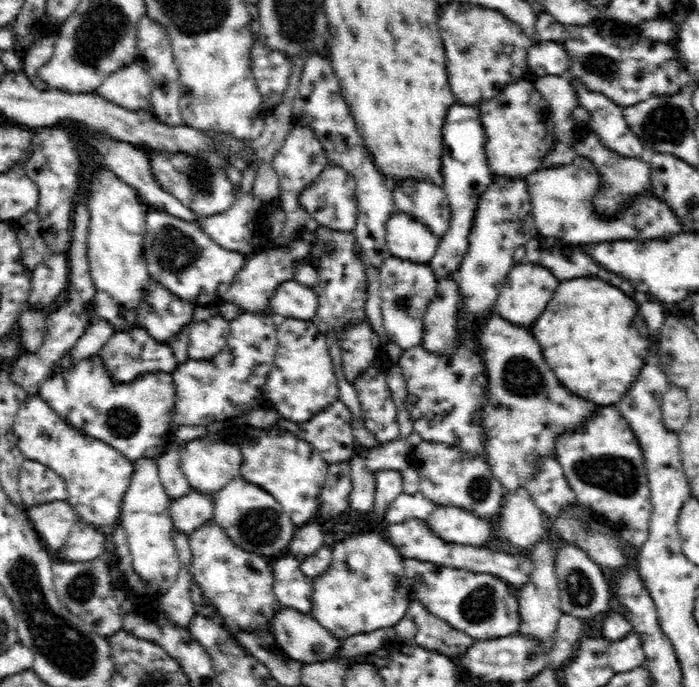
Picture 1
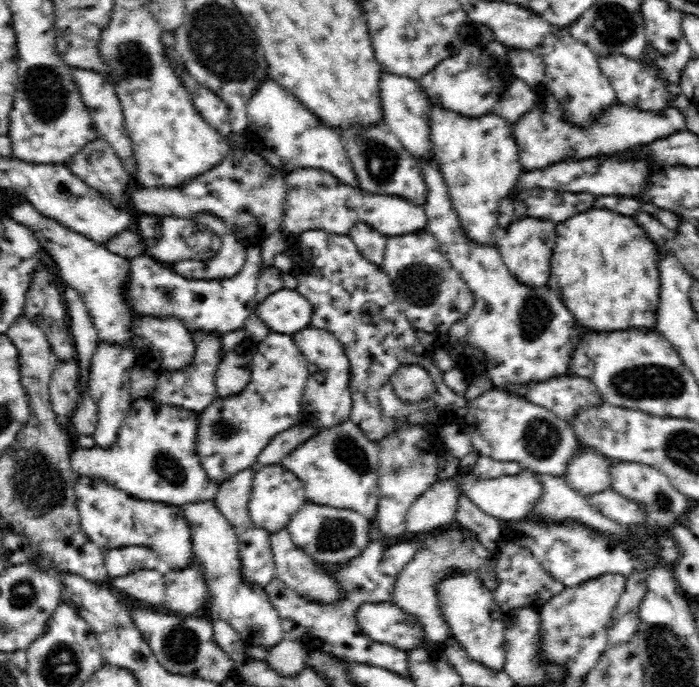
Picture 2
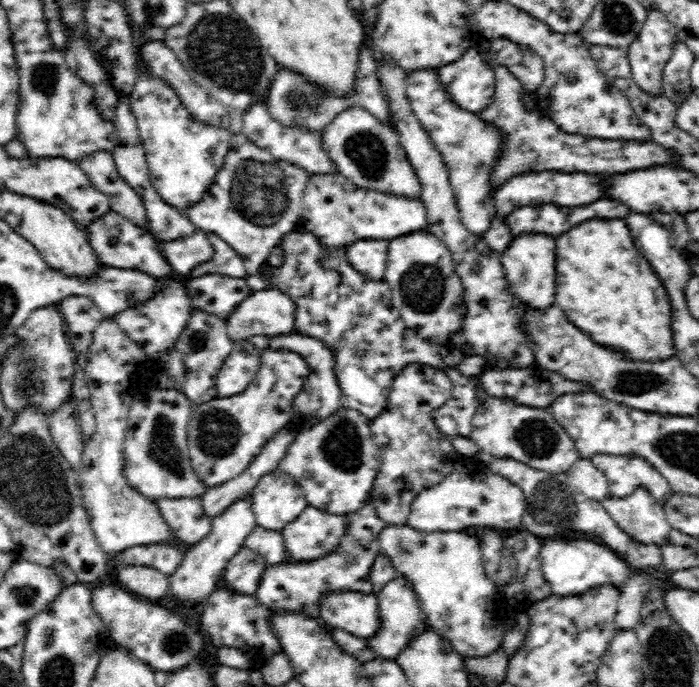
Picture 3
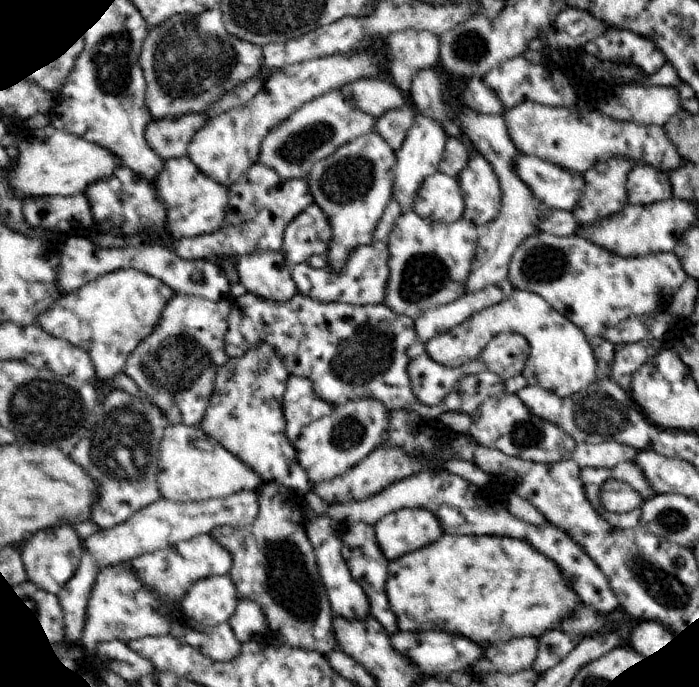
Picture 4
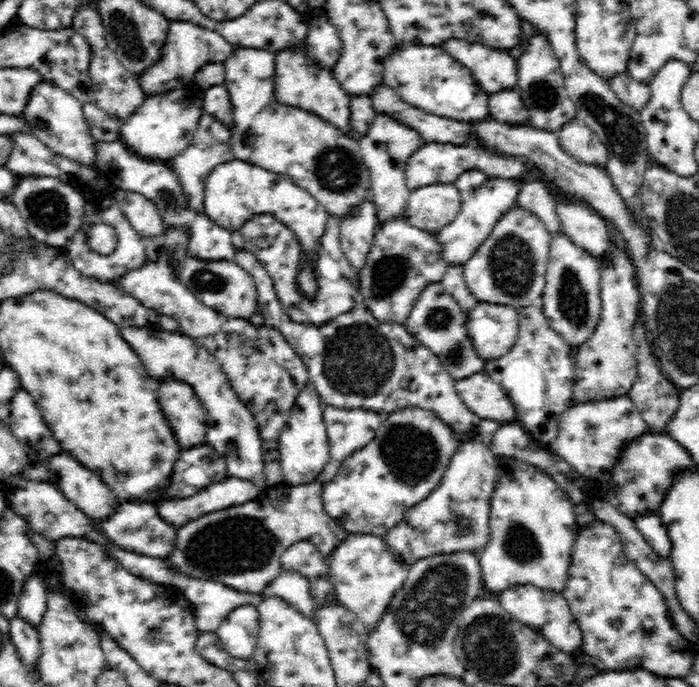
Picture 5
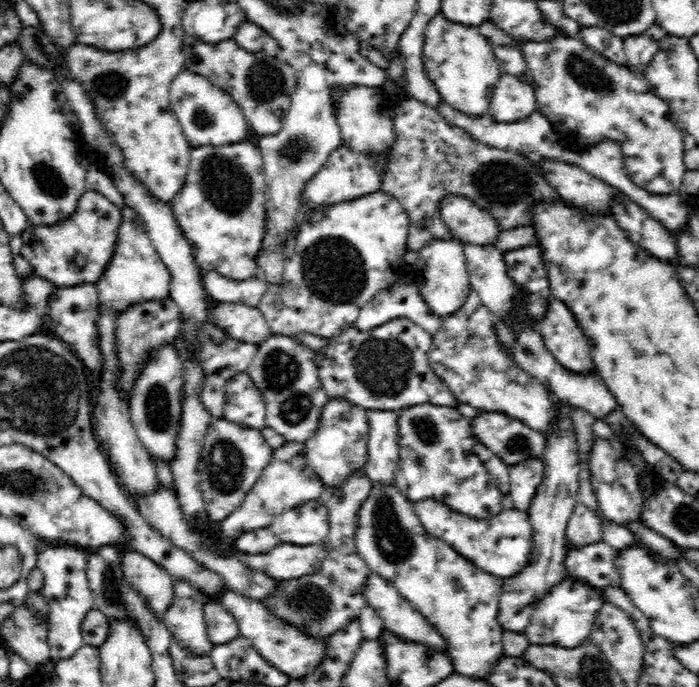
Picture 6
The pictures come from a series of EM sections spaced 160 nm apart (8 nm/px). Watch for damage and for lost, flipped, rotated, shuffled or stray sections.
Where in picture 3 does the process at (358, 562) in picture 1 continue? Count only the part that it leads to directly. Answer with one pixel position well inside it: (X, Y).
(400, 615)

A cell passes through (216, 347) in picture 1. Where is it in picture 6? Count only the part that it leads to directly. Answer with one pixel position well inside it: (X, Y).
(244, 405)

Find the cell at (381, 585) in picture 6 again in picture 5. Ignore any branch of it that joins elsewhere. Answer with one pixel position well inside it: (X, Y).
(298, 82)

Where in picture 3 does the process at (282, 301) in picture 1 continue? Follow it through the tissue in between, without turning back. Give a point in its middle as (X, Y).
(270, 312)

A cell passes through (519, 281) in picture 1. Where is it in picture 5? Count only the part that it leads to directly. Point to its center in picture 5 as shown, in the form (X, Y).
(187, 417)

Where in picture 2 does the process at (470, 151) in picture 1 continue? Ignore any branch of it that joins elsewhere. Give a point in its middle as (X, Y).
(405, 110)

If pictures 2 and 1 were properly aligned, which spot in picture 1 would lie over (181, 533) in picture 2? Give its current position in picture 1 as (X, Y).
(108, 476)

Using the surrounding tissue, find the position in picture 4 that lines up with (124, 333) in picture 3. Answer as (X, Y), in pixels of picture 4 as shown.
(209, 166)

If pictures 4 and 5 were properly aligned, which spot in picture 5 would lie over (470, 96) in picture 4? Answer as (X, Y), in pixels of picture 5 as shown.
(506, 124)

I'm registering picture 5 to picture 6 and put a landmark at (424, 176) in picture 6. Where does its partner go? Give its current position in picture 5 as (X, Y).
(321, 551)

